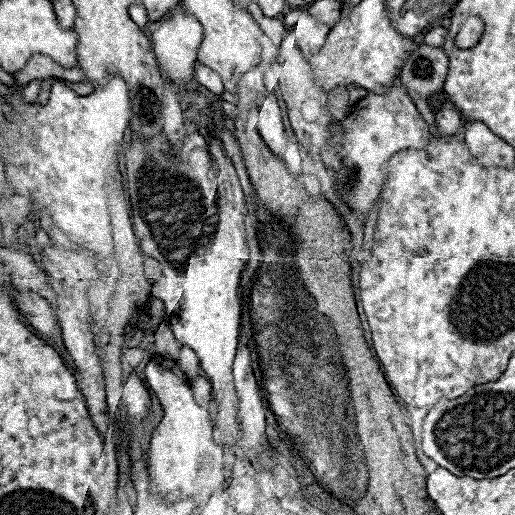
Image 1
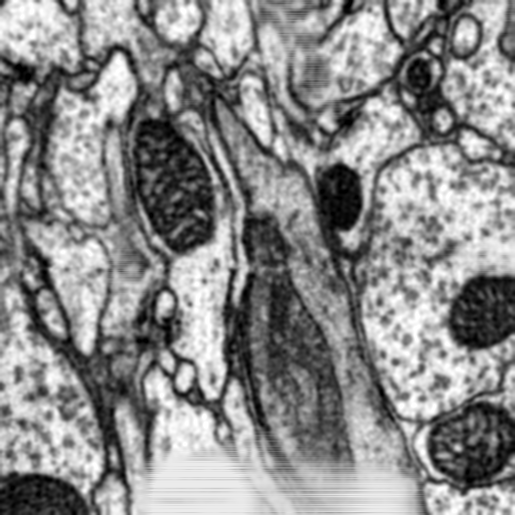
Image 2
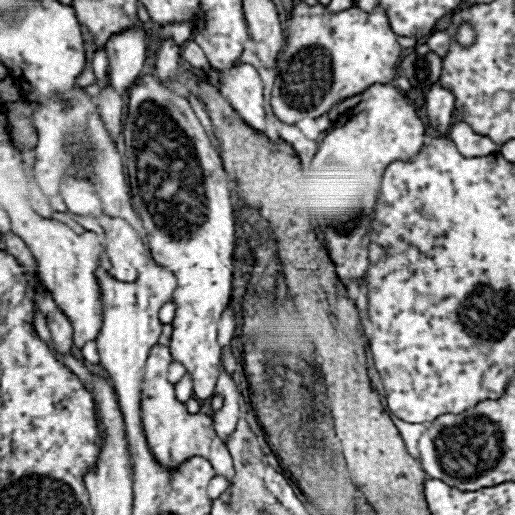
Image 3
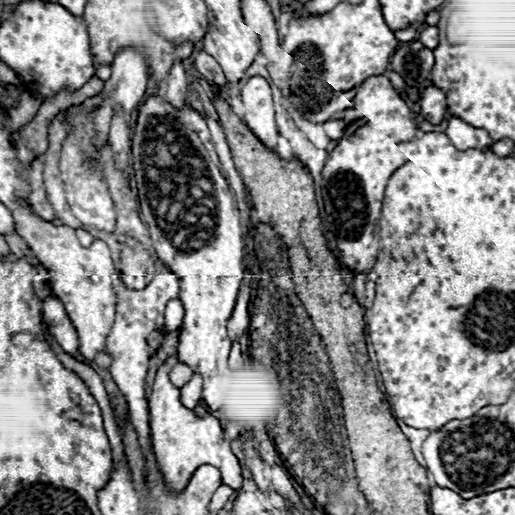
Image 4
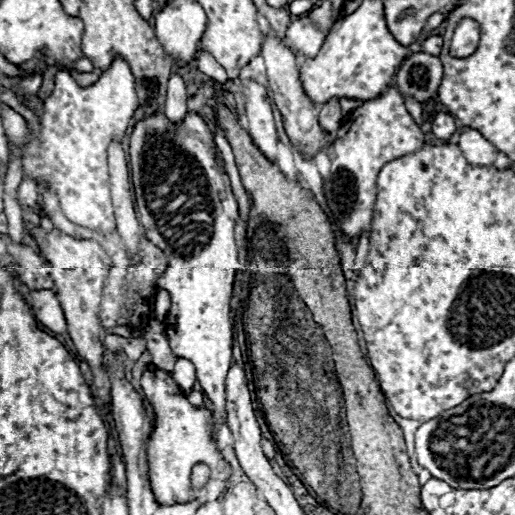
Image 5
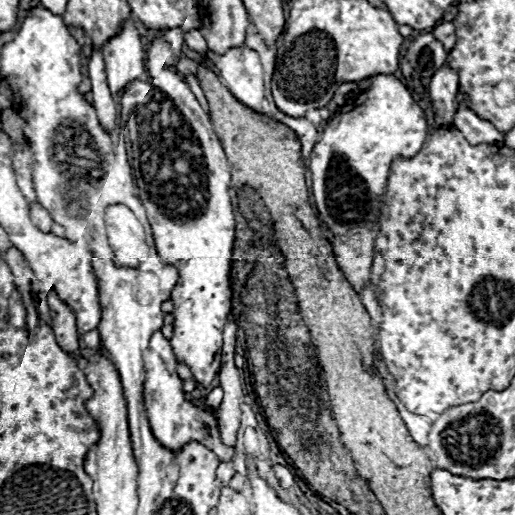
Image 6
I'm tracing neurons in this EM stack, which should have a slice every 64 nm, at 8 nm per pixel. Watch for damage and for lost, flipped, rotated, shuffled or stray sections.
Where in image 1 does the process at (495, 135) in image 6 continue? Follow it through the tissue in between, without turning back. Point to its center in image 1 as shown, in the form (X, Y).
(490, 152)

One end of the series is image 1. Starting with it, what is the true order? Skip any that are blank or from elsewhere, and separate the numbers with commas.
1, 5, 2, 4, 3, 6

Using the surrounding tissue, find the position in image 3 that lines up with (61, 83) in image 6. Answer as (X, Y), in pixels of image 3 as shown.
(65, 73)

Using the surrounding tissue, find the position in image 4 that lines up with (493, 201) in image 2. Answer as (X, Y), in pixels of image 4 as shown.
(486, 194)

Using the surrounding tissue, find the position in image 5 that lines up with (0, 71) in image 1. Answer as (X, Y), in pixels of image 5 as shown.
(5, 61)

